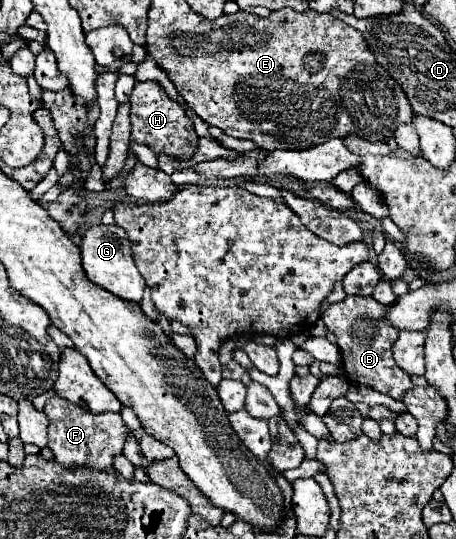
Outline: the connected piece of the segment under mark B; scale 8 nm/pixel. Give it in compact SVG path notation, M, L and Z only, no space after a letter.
M346 296L342 302L330 304L322 312L322 320L338 340L342 354L342 368L350 382L374 388L396 400L402 400L404 392L412 388L410 376L398 368L392 358L392 344L398 338L398 330L388 324L386 306L378 304L372 296Z

